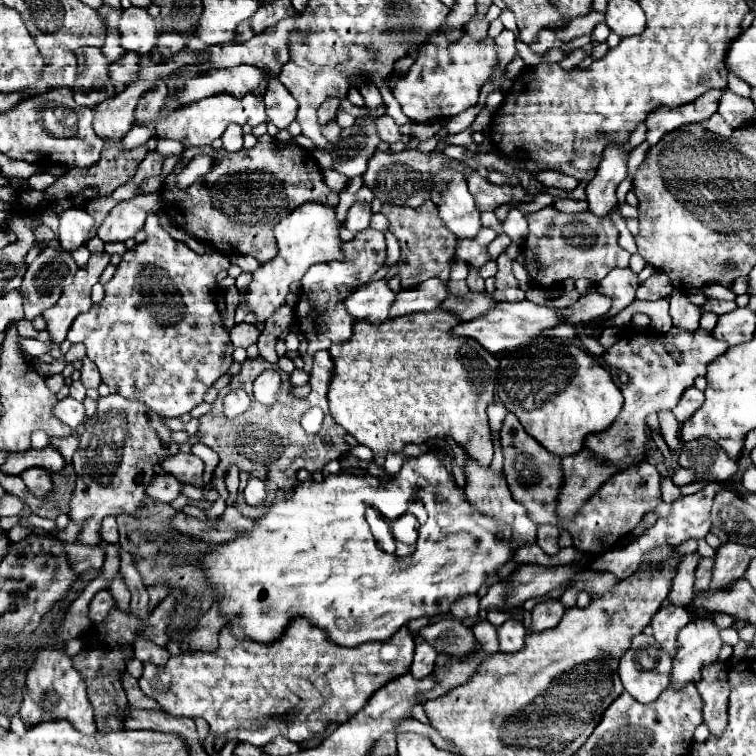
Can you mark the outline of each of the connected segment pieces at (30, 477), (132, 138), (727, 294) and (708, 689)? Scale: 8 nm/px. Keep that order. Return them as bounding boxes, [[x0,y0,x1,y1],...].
[[21,467,53,497],[125,123,155,149],[701,283,735,299],[695,663,727,735]]

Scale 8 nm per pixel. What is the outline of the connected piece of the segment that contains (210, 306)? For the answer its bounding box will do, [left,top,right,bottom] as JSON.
[67,213,235,417]

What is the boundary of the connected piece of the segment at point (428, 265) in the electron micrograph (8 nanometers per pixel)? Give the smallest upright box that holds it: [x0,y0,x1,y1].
[381,201,457,289]

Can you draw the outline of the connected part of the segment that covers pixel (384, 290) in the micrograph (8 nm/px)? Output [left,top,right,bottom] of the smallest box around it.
[345,279,397,323]

